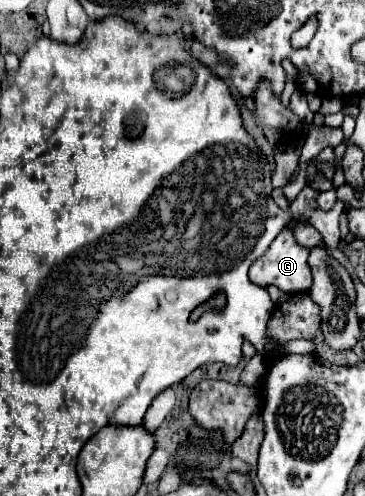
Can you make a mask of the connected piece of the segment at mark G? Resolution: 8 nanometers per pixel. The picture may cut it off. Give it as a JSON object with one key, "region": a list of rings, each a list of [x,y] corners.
{"region":[[[288,227],[282,229],[268,251],[250,267],[250,279],[262,287],[276,285],[284,293],[308,291],[312,285],[308,249],[294,241]]]}

